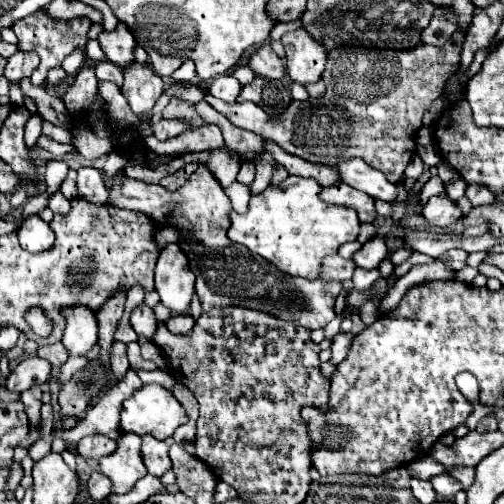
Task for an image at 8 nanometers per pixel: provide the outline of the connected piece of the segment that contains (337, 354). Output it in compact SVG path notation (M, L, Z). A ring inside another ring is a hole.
M336 334L334 342L332 342L332 346L330 346L330 350L332 350L330 362L332 362L334 366L336 366L336 364L340 364L340 362L346 358L348 348L350 348L350 342L352 342L352 338L350 338L350 336L346 336L346 334Z

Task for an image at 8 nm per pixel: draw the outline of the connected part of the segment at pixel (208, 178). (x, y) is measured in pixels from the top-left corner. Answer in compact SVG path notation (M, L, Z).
M200 166L176 192L164 190L156 184L140 184L122 174L116 174L108 202L116 208L142 212L154 222L174 226L184 234L180 236L178 246L186 252L192 266L190 270L196 274L196 294L204 312L210 312L210 308L242 306L268 312L280 320L300 322L308 330L324 328L335 317L336 296L342 290L340 282L324 278L312 282L288 276L268 260L254 258L248 248L228 240L226 232L230 228L232 206L224 188L216 182L206 166Z

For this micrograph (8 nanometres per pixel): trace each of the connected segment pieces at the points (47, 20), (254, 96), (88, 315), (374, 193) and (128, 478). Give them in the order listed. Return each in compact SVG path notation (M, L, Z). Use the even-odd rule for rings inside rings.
M38 12L38 14L32 14L32 16L24 18L24 20L18 20L18 22L12 26L12 30L14 30L16 36L18 36L18 48L20 48L20 50L34 50L34 52L38 52L38 56L40 56L40 64L38 64L38 68L36 68L36 70L32 72L32 76L30 76L30 78L32 78L32 84L40 86L40 82L46 78L46 72L48 72L52 66L60 66L62 60L64 60L68 54L72 54L74 48L78 48L78 50L84 52L86 42L88 42L88 38L86 38L88 28L90 28L90 20L88 20L88 18L54 20L54 18L46 16L44 12ZM60 22L64 22L66 28L60 28L60 26L58 26Z
M256 76L254 82L244 86L238 96L238 102L246 102L246 100L254 102L270 116L280 116L280 112L284 112L284 108L288 108L292 96L288 92L286 78L268 80L268 78Z
M74 304L66 306L62 314L66 318L66 330L62 336L64 346L68 348L70 356L84 356L98 340L96 310L84 304Z
M346 160L344 164L336 164L336 170L340 172L342 182L354 186L356 190L366 192L376 200L384 202L398 200L398 188L392 182L388 182L382 172L368 168L368 164L364 164L362 160Z
M122 434L116 452L100 460L100 472L110 478L112 494L128 492L142 476L146 476L144 462L140 460L140 436Z

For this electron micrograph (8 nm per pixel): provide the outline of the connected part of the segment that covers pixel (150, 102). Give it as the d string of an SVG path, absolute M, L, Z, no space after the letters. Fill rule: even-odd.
M138 62L130 64L122 72L124 72L122 94L130 102L130 108L140 118L140 122L148 124L152 120L152 108L160 94L164 92L164 82L158 74L152 72L150 66L142 66Z

